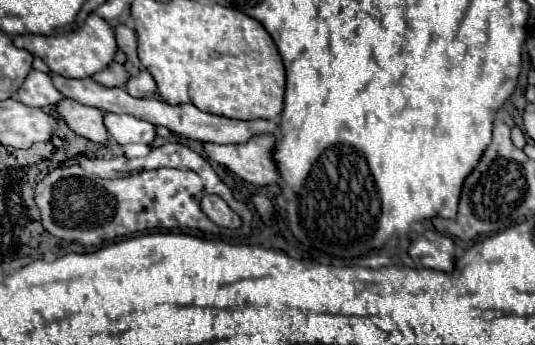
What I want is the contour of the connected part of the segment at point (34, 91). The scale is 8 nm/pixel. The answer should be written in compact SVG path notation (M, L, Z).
M30 71L28 77L24 79L24 83L20 85L16 99L22 101L28 107L52 107L56 105L62 95L60 91L52 85L52 77L40 71Z

